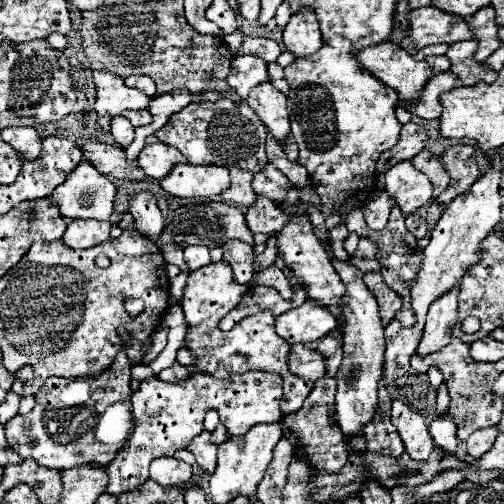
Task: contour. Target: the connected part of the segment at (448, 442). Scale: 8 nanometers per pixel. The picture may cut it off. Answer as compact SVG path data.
M446 414L442 418L434 418L430 424L430 436L434 438L436 448L444 450L446 454L454 454L458 446L458 436L456 436L456 424L452 424L452 418Z

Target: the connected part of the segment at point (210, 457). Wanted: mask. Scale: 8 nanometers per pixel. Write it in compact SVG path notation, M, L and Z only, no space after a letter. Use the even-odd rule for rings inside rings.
M206 430L200 432L186 448L196 456L196 464L206 474L212 474L216 470L216 446L212 444L212 434L210 432L206 432Z

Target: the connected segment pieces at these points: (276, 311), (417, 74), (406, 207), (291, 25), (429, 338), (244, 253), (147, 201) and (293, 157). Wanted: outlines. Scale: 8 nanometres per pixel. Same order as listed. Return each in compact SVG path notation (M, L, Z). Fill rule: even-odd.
M290 280L290 286L294 290L294 294L292 294L290 300L284 300L282 296L278 296L278 292L274 288L252 286L244 294L244 298L240 300L240 304L236 308L232 308L226 318L222 318L220 328L222 330L230 330L240 318L246 318L250 314L258 314L262 310L270 310L274 316L280 316L284 310L300 306L306 300L304 288L300 288L300 284L296 284L296 280Z
M388 40L358 50L356 58L382 84L396 90L402 100L414 100L432 76L426 60L414 60L406 50Z
M400 162L386 172L386 192L392 194L400 212L408 216L432 198L432 182L412 162Z
M298 12L284 28L284 46L296 58L310 56L322 48L322 34L312 12Z
M456 288L454 292L448 292L448 296L440 296L436 304L430 306L426 326L424 326L424 336L418 346L418 356L424 358L432 352L438 352L442 346L450 342L450 330L456 324Z
M228 240L222 246L222 250L224 250L224 260L232 266L234 280L238 284L248 284L252 278L252 264L254 264L252 246L240 240Z
M138 192L130 198L128 212L134 216L136 230L142 232L144 236L152 238L158 242L162 228L164 228L164 218L160 208L156 206L156 198L152 192Z
M292 134L286 136L286 140L284 140L284 144L282 144L282 150L284 150L284 154L286 154L286 158L288 158L290 162L298 164L298 146L296 146Z

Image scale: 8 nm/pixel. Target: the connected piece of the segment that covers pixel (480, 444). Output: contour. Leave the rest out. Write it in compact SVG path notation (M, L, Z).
M496 426L476 430L476 432L468 438L468 442L466 442L468 454L470 454L472 458L480 458L482 454L486 454L486 452L492 448L494 440L496 440Z

